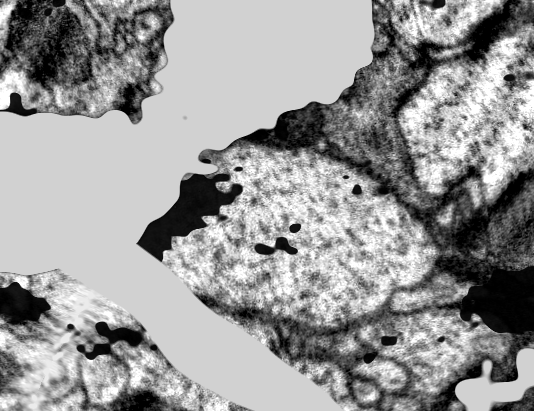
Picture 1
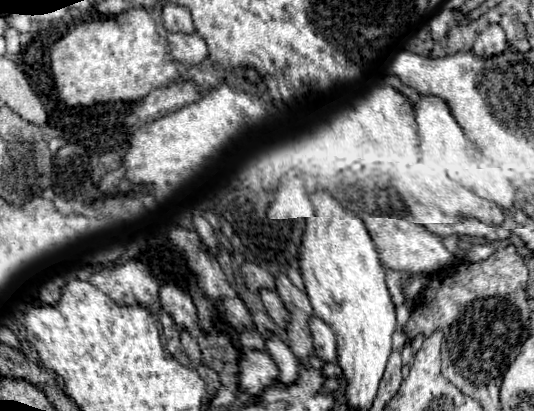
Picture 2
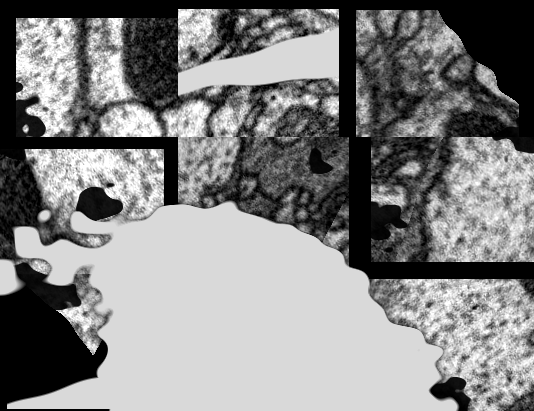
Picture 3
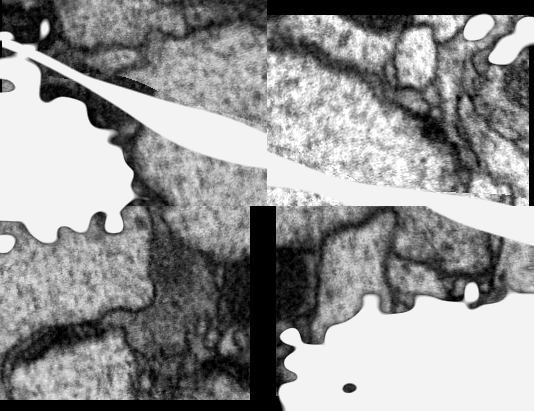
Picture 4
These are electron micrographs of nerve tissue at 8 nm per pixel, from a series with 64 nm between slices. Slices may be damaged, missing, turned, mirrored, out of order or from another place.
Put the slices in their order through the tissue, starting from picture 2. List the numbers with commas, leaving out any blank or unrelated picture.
2, 1, 3, 4

